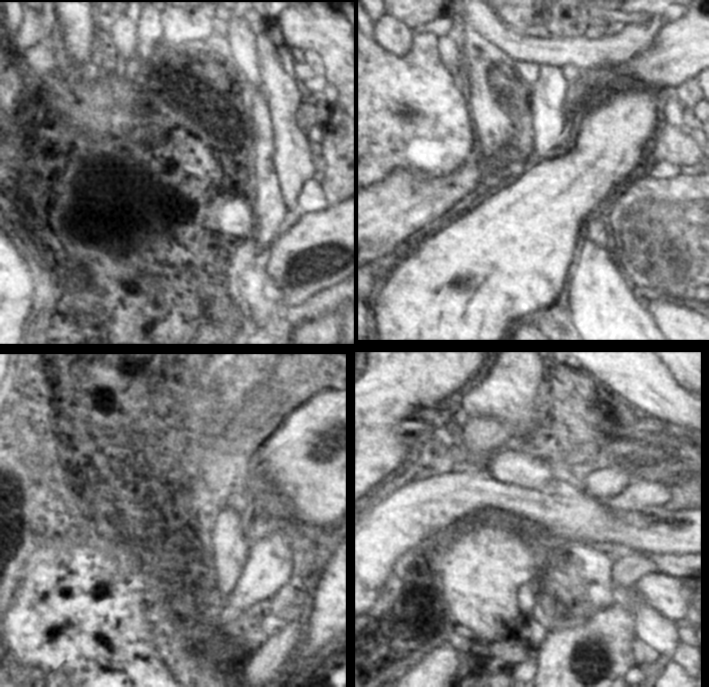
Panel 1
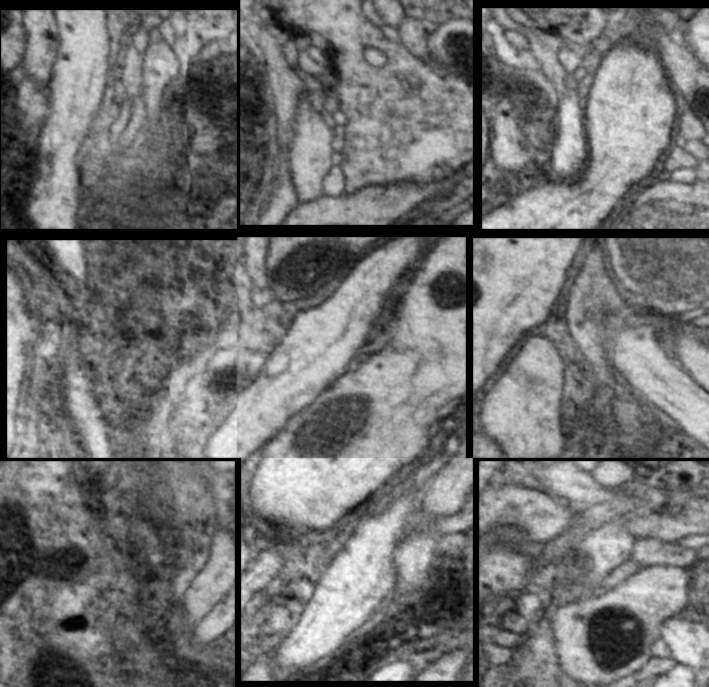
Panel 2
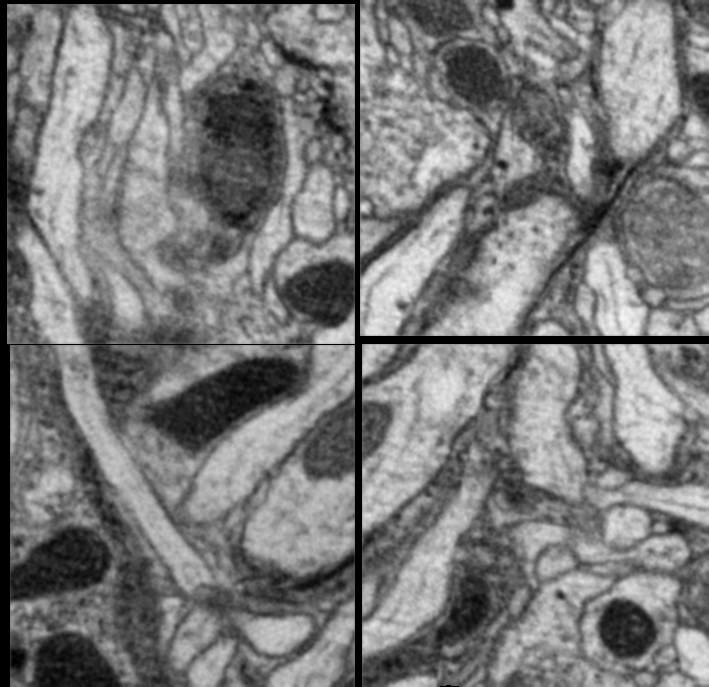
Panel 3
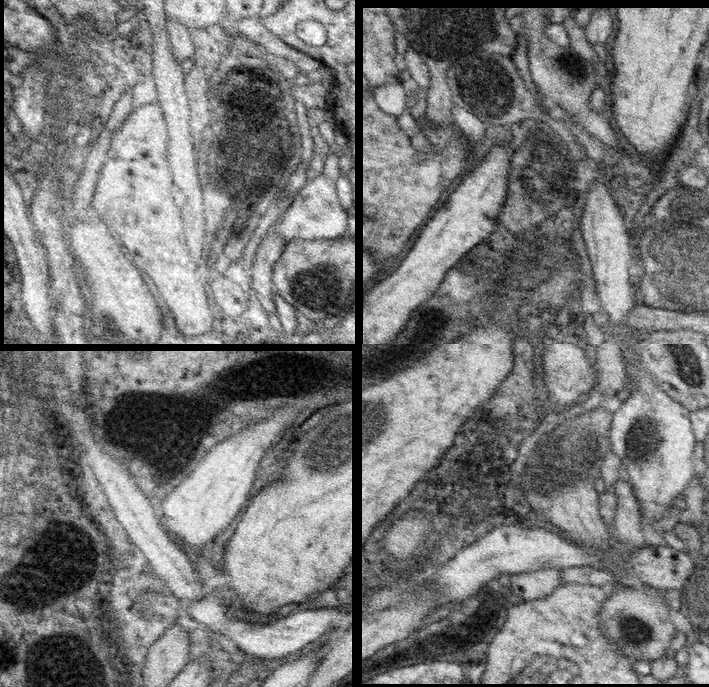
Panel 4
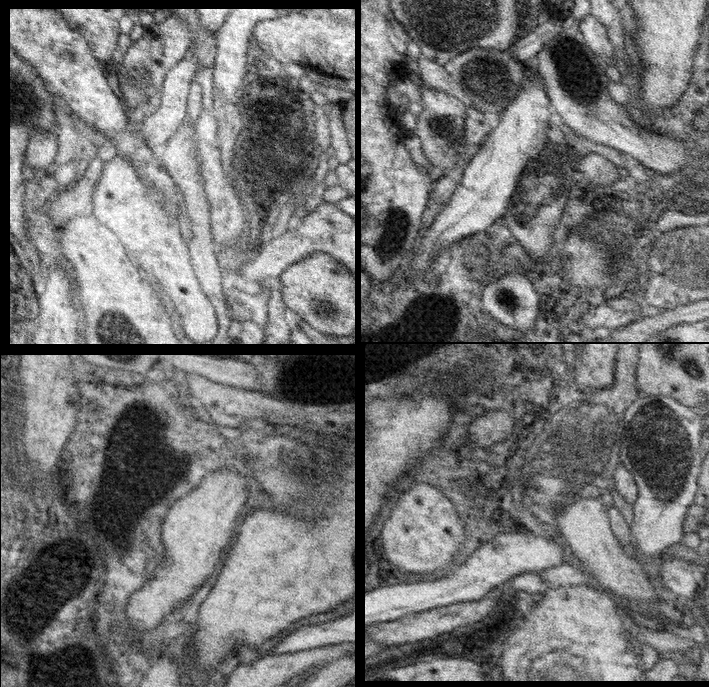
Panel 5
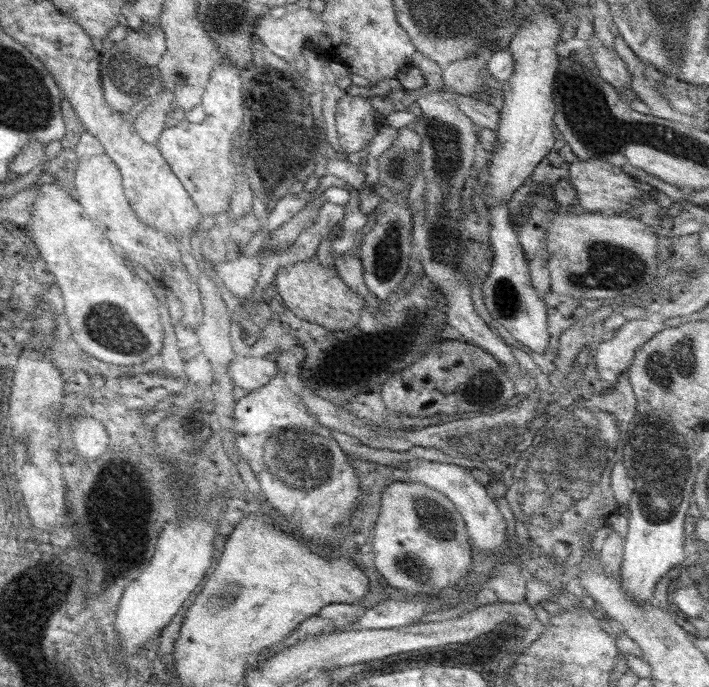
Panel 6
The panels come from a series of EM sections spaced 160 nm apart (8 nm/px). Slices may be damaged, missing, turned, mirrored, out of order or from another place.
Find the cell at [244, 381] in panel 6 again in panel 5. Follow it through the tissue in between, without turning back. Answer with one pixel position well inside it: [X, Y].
[126, 325]

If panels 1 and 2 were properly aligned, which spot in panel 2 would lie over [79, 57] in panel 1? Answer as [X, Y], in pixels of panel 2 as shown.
[85, 69]

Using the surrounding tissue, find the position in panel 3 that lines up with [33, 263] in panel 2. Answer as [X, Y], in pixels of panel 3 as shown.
[33, 254]

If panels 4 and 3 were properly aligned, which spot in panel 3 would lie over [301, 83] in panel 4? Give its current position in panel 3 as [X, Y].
[302, 94]

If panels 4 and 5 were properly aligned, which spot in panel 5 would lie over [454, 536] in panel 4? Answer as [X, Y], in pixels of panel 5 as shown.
[457, 533]

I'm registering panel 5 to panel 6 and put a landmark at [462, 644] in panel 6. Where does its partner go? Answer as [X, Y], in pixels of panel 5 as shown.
[472, 637]

